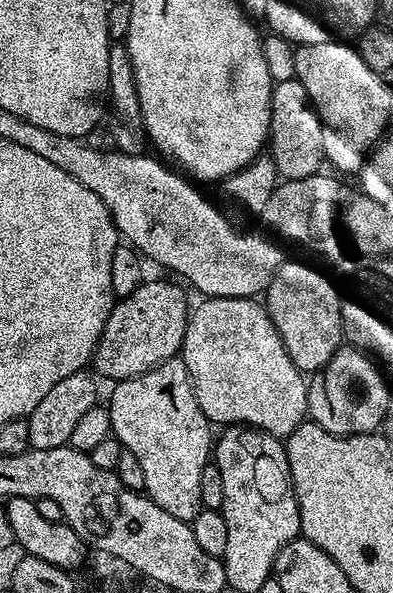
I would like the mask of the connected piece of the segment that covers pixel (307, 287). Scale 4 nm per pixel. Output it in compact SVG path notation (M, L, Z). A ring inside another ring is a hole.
M287 260L282 263L264 291L264 305L276 332L280 332L280 340L284 340L288 356L292 356L292 364L303 372L320 372L343 345L342 302L338 299L337 285L302 262L305 261Z

